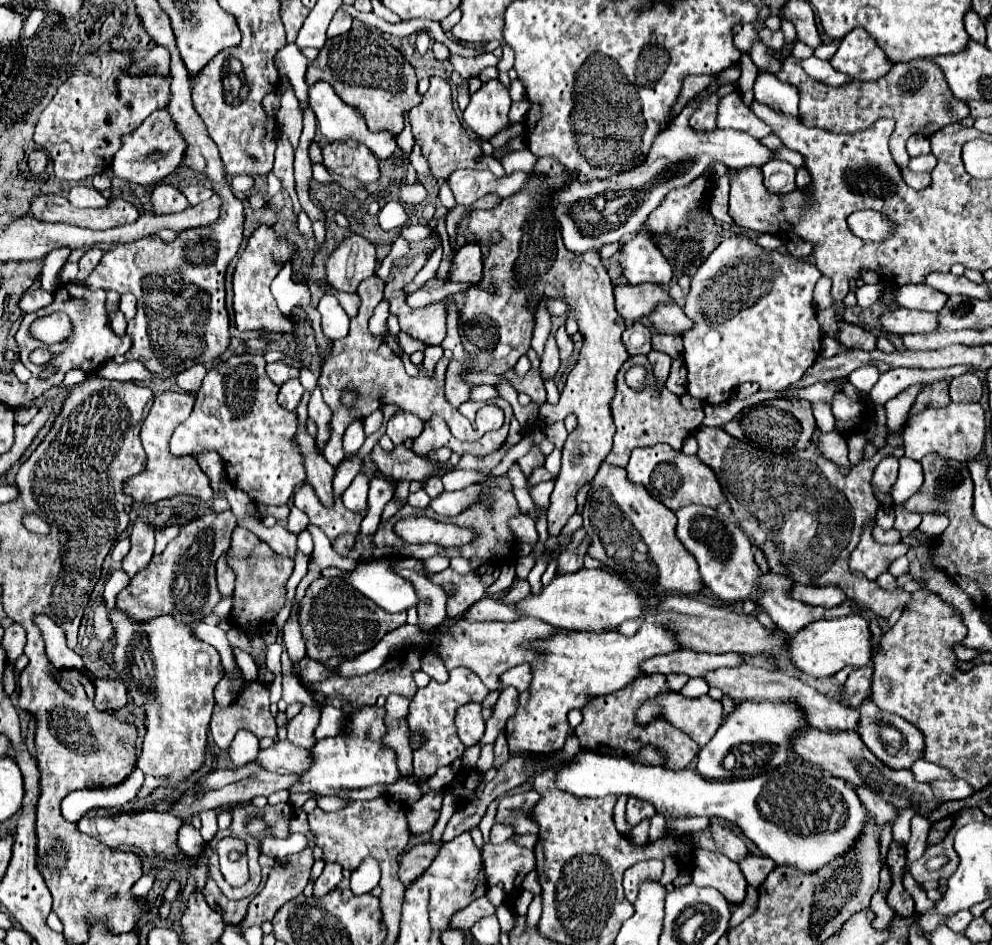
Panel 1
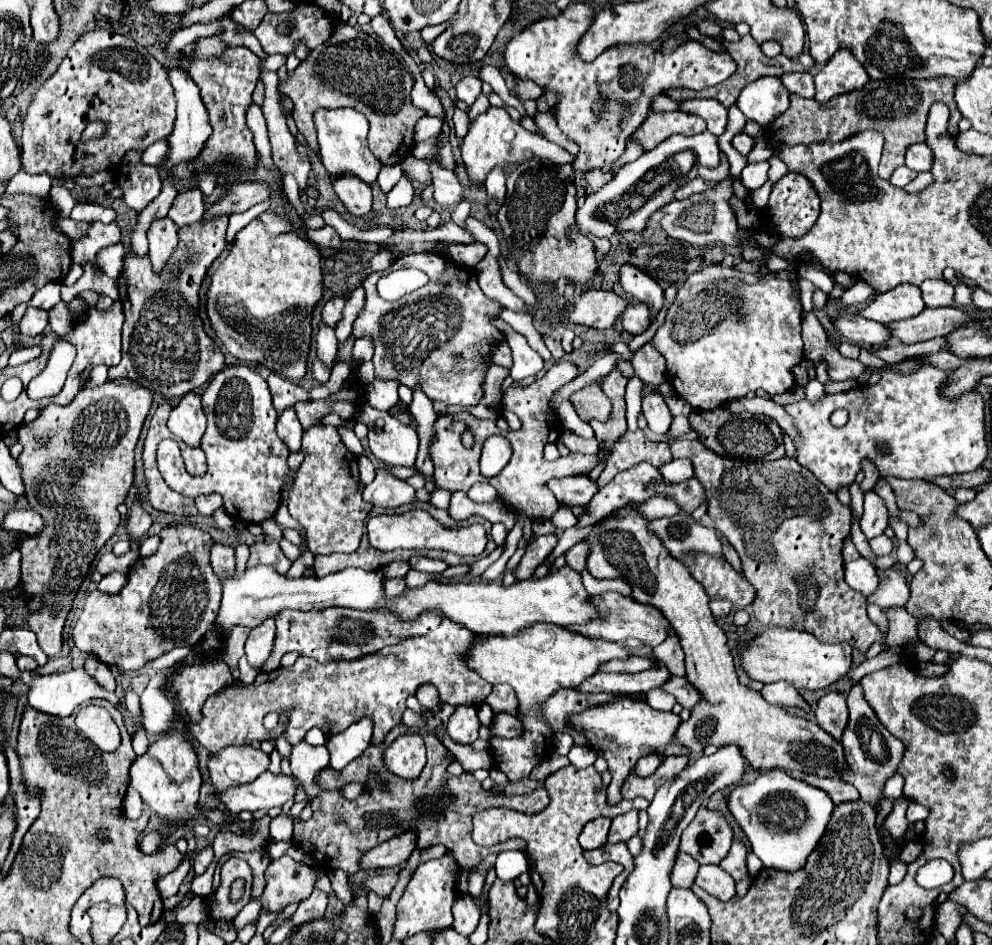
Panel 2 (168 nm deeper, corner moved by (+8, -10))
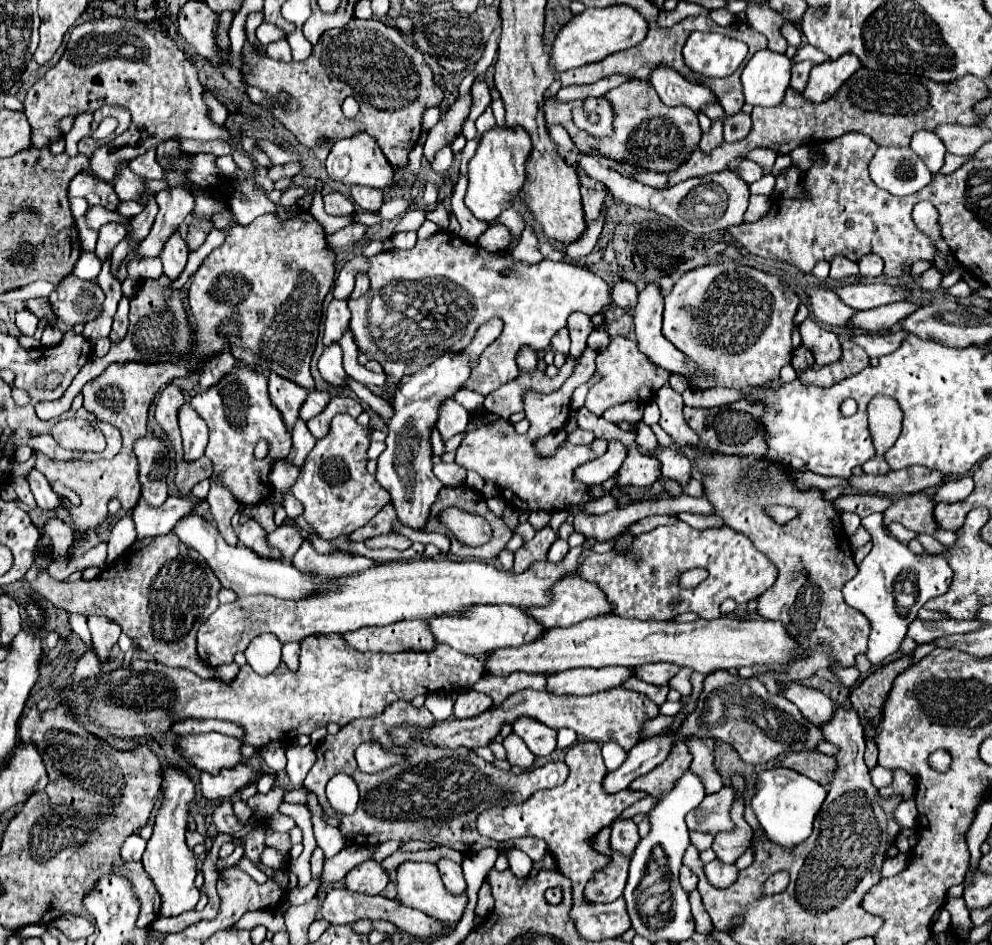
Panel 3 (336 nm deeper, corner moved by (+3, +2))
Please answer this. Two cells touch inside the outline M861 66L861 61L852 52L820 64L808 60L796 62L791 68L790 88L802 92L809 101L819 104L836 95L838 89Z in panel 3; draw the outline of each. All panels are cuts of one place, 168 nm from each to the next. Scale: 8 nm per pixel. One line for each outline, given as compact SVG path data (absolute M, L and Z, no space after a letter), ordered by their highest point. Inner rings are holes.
M852 52L844 53L839 59L813 64L808 83L802 91L809 101L822 103L833 97L849 78L861 69L862 63Z
M808 60L792 64L790 88L793 88L800 92L805 90L805 86L808 83L813 64L813 62Z

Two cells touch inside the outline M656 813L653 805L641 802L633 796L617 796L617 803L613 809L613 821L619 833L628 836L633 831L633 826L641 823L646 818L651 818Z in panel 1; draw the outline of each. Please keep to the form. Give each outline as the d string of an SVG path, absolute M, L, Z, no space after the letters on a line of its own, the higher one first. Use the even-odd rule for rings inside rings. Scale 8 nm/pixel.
M617 796L617 803L613 809L613 821L619 833L628 836L633 831L632 824L626 819L626 806L629 796Z
M629 796L626 806L626 819L632 826L638 825L646 818L651 818L655 813L656 810L652 804L641 802L640 799Z

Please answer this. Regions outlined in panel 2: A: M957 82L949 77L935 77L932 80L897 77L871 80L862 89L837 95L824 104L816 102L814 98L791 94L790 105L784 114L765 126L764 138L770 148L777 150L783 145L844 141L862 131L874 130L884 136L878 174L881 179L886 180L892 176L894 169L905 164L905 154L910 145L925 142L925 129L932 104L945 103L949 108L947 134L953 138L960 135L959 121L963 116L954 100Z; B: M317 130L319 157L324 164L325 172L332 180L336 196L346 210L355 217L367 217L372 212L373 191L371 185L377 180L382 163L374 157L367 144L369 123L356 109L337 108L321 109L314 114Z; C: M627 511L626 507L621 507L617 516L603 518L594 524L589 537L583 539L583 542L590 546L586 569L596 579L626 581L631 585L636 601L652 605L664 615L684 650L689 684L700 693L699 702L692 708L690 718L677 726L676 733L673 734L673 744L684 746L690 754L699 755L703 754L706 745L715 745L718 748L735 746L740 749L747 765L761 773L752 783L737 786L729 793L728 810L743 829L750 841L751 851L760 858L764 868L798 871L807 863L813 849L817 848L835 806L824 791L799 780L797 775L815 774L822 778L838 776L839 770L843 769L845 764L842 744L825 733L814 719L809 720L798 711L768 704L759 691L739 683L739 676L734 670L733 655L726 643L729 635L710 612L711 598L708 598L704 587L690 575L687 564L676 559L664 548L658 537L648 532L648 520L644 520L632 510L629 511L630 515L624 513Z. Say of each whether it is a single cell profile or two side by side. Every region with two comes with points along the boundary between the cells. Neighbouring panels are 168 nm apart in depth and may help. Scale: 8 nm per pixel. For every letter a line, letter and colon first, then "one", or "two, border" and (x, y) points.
A: one
B: two, border (332, 180), (340, 175), (353, 175), (365, 184), (370, 185)
C: two, border (760, 771), (780, 768), (796, 776)

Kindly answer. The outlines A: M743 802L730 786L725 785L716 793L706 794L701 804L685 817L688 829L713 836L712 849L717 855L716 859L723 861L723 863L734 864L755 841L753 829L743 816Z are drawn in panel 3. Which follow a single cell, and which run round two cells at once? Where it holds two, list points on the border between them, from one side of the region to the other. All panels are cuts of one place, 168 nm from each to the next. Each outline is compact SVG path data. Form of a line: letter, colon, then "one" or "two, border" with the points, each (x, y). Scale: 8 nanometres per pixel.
A: two, border (735, 795), (730, 806), (730, 818), (734, 828), (730, 831), (719, 832), (714, 838)

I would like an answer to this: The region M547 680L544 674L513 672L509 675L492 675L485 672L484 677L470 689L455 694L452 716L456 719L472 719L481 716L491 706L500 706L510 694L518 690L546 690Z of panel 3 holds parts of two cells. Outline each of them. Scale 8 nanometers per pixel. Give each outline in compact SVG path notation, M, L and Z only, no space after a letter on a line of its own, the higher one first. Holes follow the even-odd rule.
M517 671L502 676L485 672L484 677L481 677L481 680L470 690L488 695L494 706L500 706L510 694L515 694L518 690L532 689L532 691L541 692L546 690L546 686L547 680L544 674L529 674Z
M470 689L455 694L452 716L456 719L472 719L481 716L494 706L488 695Z

